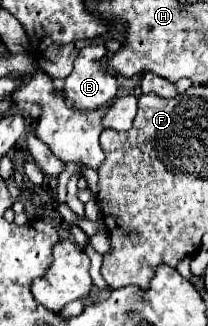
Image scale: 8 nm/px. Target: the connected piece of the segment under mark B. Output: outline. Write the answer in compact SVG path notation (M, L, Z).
M104 45L84 47L72 73L64 79L64 97L72 103L74 111L96 111L116 99L116 77L104 67Z

